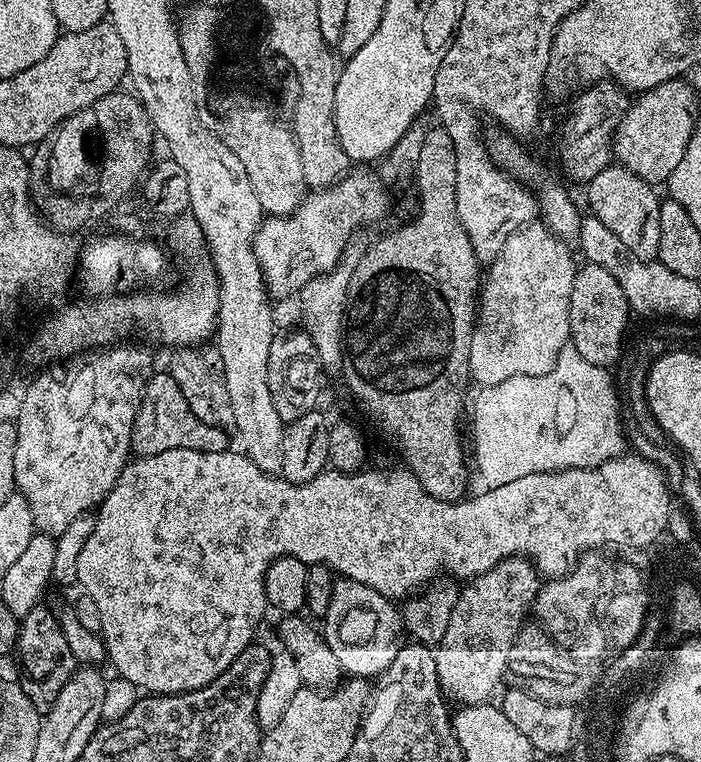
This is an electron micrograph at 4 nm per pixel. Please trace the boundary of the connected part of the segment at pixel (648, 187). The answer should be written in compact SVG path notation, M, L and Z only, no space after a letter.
M609 166L606 170L602 170L602 174L595 176L586 186L588 192L588 204L591 215L598 218L598 222L602 222L602 226L606 226L606 230L610 230L610 234L614 234L622 241L622 246L626 246L626 250L630 250L630 254L634 254L634 258L639 260L654 260L658 257L658 238L660 231L658 230L658 214L660 213L661 197L656 196L656 192L649 181L638 178L635 172L631 172L623 166Z

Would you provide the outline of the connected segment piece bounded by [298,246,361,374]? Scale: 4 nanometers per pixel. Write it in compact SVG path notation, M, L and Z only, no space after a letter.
M349 246L344 249L340 261L328 272L316 276L298 293L300 300L300 316L304 319L303 331L307 332L310 342L314 342L314 350L318 350L325 373L339 373L344 367L344 330L348 315L348 287L350 277L354 274L354 266L358 266L361 249Z

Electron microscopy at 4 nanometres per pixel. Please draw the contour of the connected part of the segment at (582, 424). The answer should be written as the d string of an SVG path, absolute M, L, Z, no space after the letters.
M571 346L561 349L556 365L549 373L541 376L510 377L504 382L498 382L497 385L481 387L478 392L480 393L477 394L476 401L473 404L471 401L470 404L470 412L472 408L472 444L476 447L476 468L480 471L481 478L485 480L483 483L487 487L506 486L506 482L515 482L516 479L526 478L526 474L535 472L559 472L562 468L596 468L602 462L614 459L615 456L625 455L626 439L620 420L620 402L613 373L607 368L599 368L586 362L586 358L582 358L582 354L578 354L578 350L574 350Z

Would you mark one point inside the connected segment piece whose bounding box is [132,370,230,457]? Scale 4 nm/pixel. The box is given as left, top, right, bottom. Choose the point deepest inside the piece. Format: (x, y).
(164, 422)

